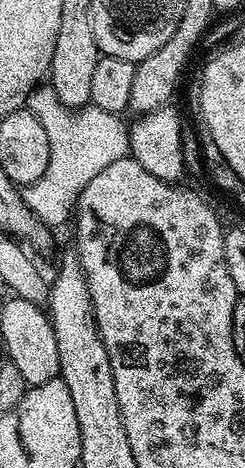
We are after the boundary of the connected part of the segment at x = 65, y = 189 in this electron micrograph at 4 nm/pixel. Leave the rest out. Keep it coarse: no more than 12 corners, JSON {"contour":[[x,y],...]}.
{"contour":[[42,83],[27,108],[51,159],[24,186],[46,227],[70,220],[83,187],[130,156],[130,126]]}

